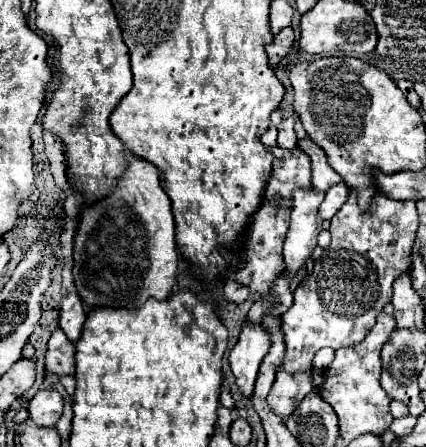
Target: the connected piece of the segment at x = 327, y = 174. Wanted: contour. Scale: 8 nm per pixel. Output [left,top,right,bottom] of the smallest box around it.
[298,138,344,192]

